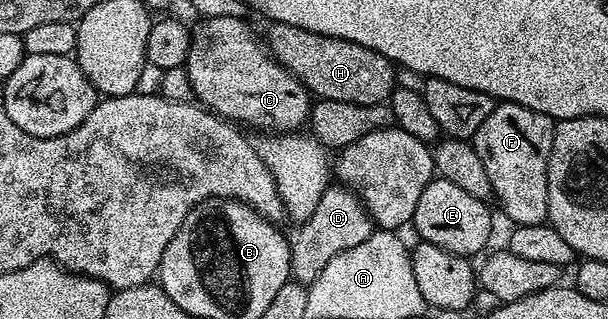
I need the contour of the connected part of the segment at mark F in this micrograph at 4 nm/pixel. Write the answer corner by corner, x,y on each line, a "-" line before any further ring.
500,102
490,116
482,120
482,128
478,128
476,135
470,139
472,147
478,152
478,160
482,160
482,165
486,167
486,176
490,176
495,201
500,201
509,223
525,226
548,222
548,161
555,131
556,122
550,116
522,108
513,102

